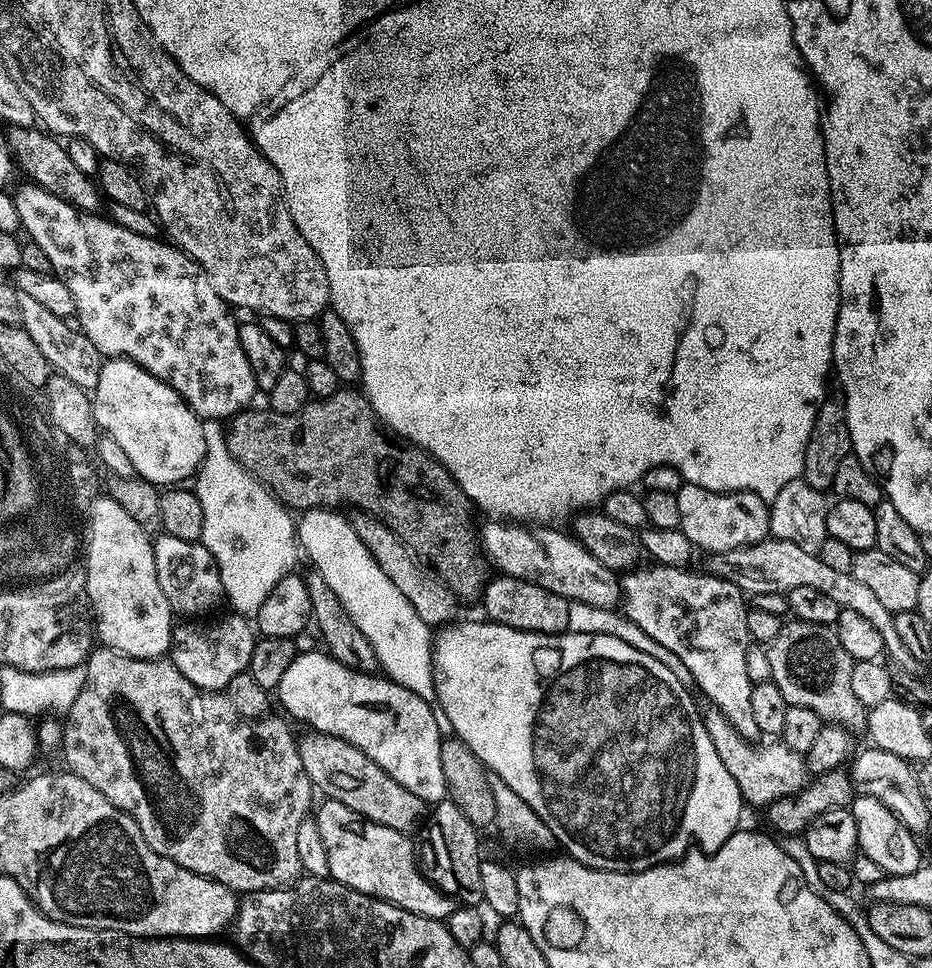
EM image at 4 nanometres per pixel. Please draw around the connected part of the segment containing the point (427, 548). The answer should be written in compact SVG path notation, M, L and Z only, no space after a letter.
M352 386L341 387L339 392L330 394L330 398L313 399L293 416L278 414L264 406L255 408L232 417L226 428L228 449L243 468L247 468L271 489L281 504L292 510L332 510L337 507L339 500L360 503L356 505L378 517L407 546L409 552L423 561L452 591L457 601L479 601L483 597L484 588L490 579L490 560L482 547L478 528L476 532L472 499L433 456L404 437L390 434L377 418L363 391Z

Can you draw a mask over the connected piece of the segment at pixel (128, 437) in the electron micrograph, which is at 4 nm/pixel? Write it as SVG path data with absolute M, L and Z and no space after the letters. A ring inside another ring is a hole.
M108 358L105 359L102 370L98 374L98 386L91 389L90 395L92 398L92 417L96 420L97 429L101 433L112 436L114 442L118 442L118 446L122 446L122 450L126 450L126 454L130 457L130 462L132 463L132 471L135 475L140 476L143 480L149 480L151 484L157 486L180 486L185 482L191 481L196 473L200 471L200 463L206 454L206 438L202 438L202 421L199 416L196 416L190 410L187 402L173 388L166 386L166 382L162 382L158 378L154 378L154 374L142 370L142 366L138 366L133 360Z

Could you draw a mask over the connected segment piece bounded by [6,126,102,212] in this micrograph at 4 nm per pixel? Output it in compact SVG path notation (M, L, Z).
M9 127L7 147L10 149L11 157L15 167L25 172L27 179L33 184L38 184L46 189L50 194L70 202L81 212L96 212L99 209L102 193L97 181L93 177L82 174L78 166L74 166L67 147L63 143L59 144L55 135L41 130L39 127L14 128Z

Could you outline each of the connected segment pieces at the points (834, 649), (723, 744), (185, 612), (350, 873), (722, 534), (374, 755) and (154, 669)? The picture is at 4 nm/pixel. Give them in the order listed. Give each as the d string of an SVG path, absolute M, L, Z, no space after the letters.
M785 619L778 638L767 645L767 650L771 681L782 690L782 698L786 698L789 705L806 706L825 724L837 724L851 734L863 733L867 729L868 713L850 687L850 670L854 662L850 654L842 650L835 627Z
M719 714L703 717L706 730L710 734L710 742L714 742L714 750L718 750L718 758L722 758L722 766L730 770L730 778L738 782L738 790L745 801L767 806L778 798L786 798L804 787L809 779L808 769L804 766L804 758L794 754L785 744L768 742L765 748L756 748L753 741L742 738L730 722Z
M160 534L155 537L152 549L158 586L162 586L162 594L166 594L166 602L170 602L173 613L180 615L181 612L184 618L211 613L211 608L222 600L224 587L218 566L203 542L182 542L182 538Z
M325 799L320 809L315 809L314 815L318 822L318 834L322 834L322 843L326 846L326 855L330 858L328 876L339 884L350 886L367 896L390 902L402 910L410 910L410 914L422 914L422 918L434 918L447 921L455 908L457 901L440 891L423 871L416 869L416 856L412 853L412 844L405 833L390 830L390 826L382 826L373 820L366 820L354 810L342 806L342 802Z
M684 483L678 491L678 518L680 531L696 544L701 553L719 554L735 548L758 544L769 535L769 501L753 492L715 492L700 484Z
M301 651L282 674L278 695L287 715L293 721L308 724L304 726L309 729L350 742L382 766L394 782L422 798L425 805L435 806L445 799L448 791L440 761L442 737L433 705L383 674L359 672L338 662L327 651L319 651Z
M96 646L88 653L82 694L74 698L74 706L70 706L62 720L62 753L64 752L64 760L68 763L65 764L67 771L90 782L90 786L94 786L98 794L118 806L118 810L132 816L138 830L142 830L142 838L146 838L149 846L160 856L170 858L170 862L194 874L222 882L222 886L231 888L237 894L263 892L291 885L301 875L302 869L298 862L298 826L302 826L304 817L309 815L313 807L312 796L314 797L312 783L302 766L297 737L292 737L292 732L288 729L289 721L272 719L245 720L236 713L227 695L196 688L194 682L190 682L190 678L186 678L186 674L182 674L182 670L172 664L171 659L143 660L121 656L112 648Z

